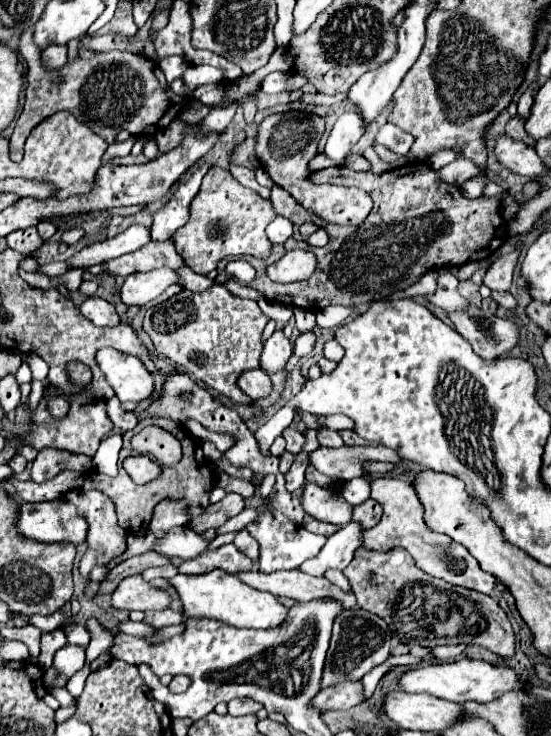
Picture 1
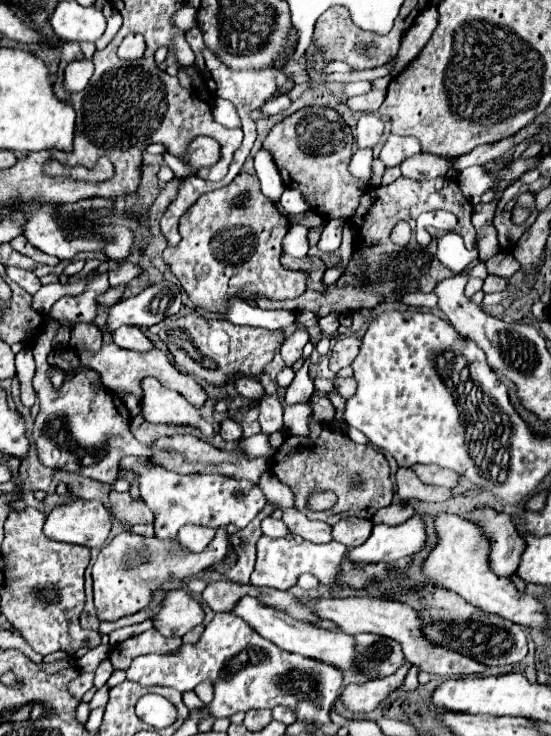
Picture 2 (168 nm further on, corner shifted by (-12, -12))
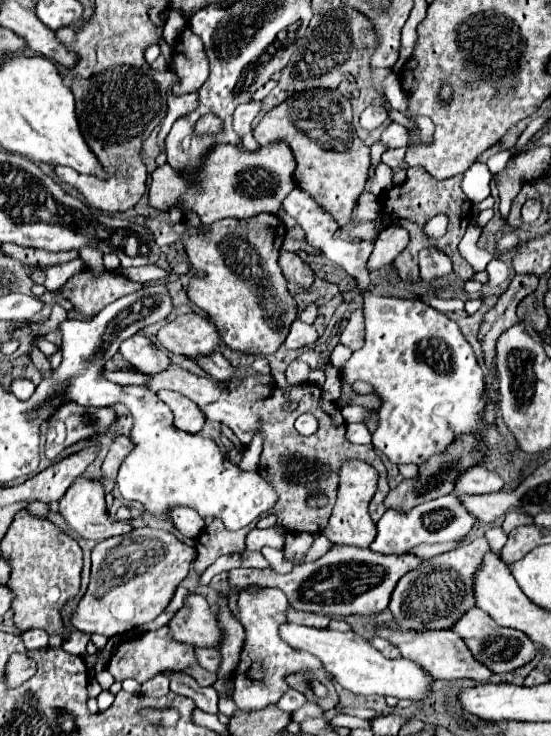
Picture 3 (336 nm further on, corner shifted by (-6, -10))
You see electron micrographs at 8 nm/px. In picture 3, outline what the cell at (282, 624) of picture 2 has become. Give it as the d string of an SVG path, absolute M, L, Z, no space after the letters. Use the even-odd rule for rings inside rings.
M284 624L280 628L280 636L290 646L318 656L324 668L334 676L334 680L354 694L378 694L420 702L432 692L434 678L430 678L430 674L426 674L426 670L422 670L416 662L410 662L408 658L386 658L356 632L334 632L300 624Z

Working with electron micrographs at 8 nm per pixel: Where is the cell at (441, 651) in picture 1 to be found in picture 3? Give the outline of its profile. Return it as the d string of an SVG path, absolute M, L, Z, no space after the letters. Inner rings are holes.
M378 628L378 636L394 642L402 656L408 660L414 660L420 664L428 674L432 674L436 680L454 680L454 678L468 678L478 684L488 682L492 672L478 662L472 652L468 650L466 642L452 630L432 630L432 632L404 632L404 630L388 630L388 628Z

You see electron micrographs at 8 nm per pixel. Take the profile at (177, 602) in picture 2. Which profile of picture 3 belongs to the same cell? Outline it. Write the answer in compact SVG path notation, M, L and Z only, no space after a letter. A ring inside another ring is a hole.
M198 594L188 596L186 606L176 612L168 626L176 640L196 648L218 648L222 642L222 628L218 626L218 616Z

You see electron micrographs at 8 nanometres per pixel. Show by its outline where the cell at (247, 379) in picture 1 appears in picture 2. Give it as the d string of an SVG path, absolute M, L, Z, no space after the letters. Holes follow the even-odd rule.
M238 378L236 380L236 390L244 396L244 398L248 398L248 400L260 400L266 392L264 392L264 388L262 388L262 384L258 382L258 380L254 380L254 378Z

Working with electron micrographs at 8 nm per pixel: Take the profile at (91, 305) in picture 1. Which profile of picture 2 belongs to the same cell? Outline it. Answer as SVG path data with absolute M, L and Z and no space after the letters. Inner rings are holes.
M120 326L116 332L112 332L112 340L122 348L130 348L138 352L146 352L154 348L152 342L136 326Z

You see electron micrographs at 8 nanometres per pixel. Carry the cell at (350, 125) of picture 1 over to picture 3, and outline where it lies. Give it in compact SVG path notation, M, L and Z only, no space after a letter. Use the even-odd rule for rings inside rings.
M370 104L370 106L362 112L362 116L360 116L360 124L362 124L362 128L366 128L366 130L374 130L374 128L378 128L386 118L388 118L386 108L376 106L376 104Z

